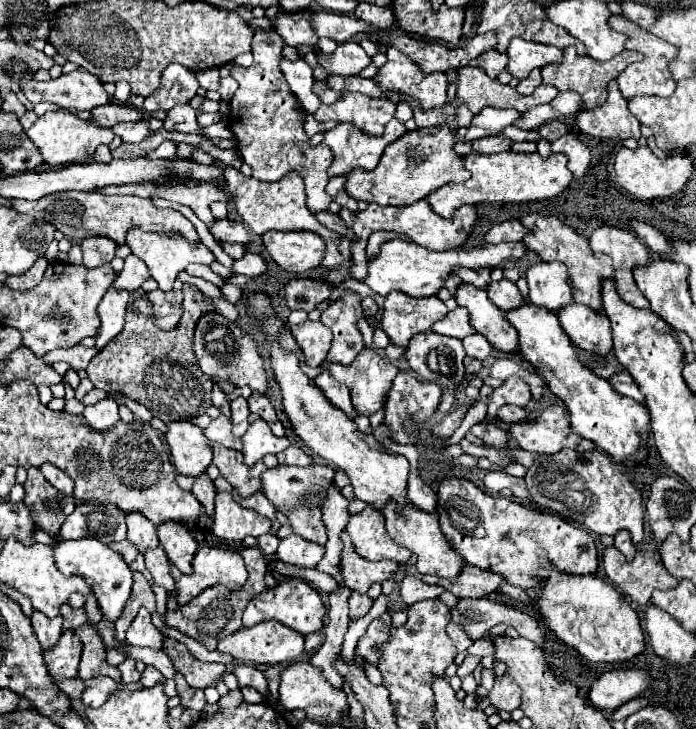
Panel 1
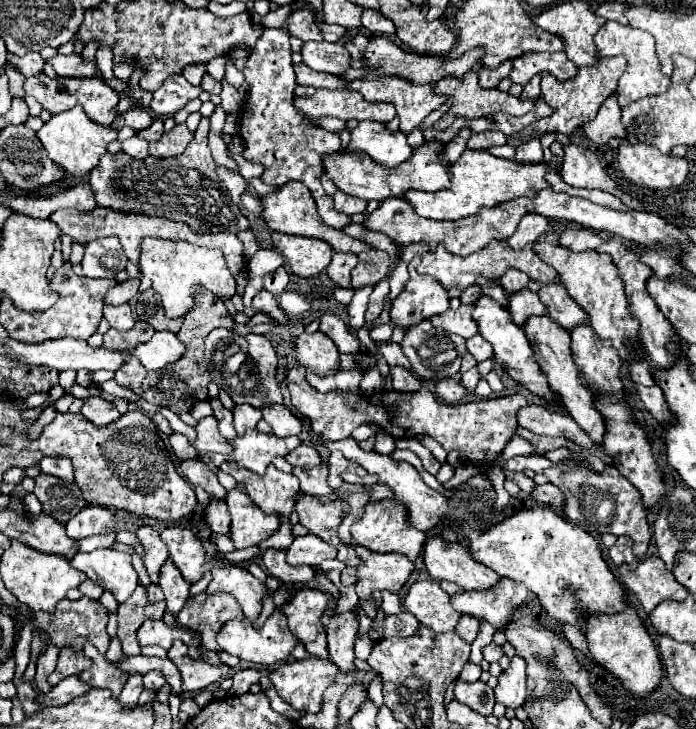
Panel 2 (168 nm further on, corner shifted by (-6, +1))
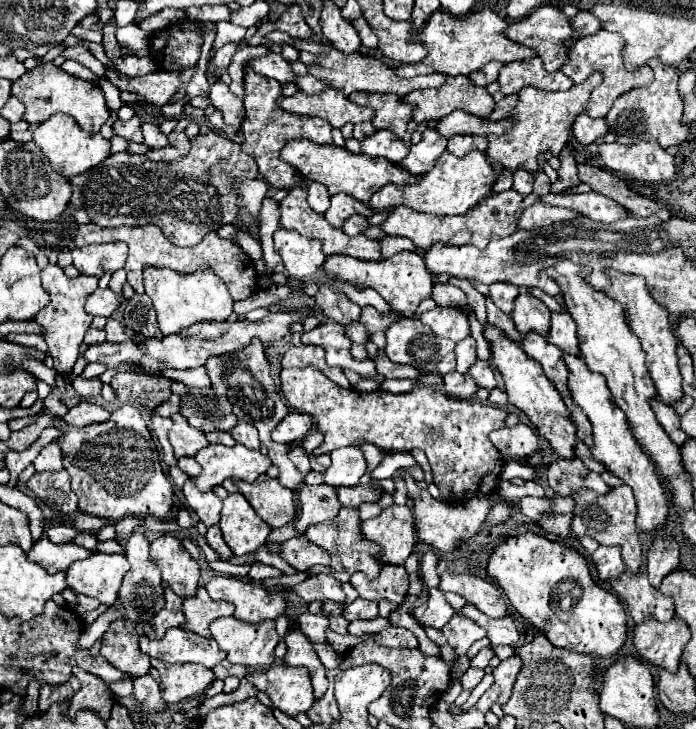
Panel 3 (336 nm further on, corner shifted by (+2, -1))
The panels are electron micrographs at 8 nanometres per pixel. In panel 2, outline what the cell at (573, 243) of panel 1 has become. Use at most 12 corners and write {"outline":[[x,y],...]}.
{"outline":[[544,234],[532,248],[626,362],[638,338],[612,256]]}

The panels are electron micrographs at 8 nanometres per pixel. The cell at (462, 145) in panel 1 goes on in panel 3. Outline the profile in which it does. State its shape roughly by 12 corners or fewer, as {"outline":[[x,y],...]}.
{"outline":[[504,170],[493,186],[493,193],[510,190],[513,173]]}

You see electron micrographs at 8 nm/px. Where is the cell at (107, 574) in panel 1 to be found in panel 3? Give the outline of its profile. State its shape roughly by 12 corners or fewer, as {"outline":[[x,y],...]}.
{"outline":[[92,554],[66,578],[74,592],[112,606],[124,554]]}

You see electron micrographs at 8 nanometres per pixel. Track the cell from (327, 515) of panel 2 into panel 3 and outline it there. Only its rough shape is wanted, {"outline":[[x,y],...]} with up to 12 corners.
{"outline":[[342,508],[334,520],[310,526],[306,538],[330,554],[332,568],[364,572],[384,562],[360,536],[360,514]]}

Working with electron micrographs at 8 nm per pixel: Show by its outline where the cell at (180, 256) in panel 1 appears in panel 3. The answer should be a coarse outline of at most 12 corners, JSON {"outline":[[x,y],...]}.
{"outline":[[144,268],[164,336],[224,322],[234,300],[210,268]]}

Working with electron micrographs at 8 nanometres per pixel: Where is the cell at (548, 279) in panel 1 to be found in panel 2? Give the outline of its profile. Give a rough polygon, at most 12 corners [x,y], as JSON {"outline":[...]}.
{"outline":[[544,284],[538,296],[566,330],[588,320],[564,284]]}

